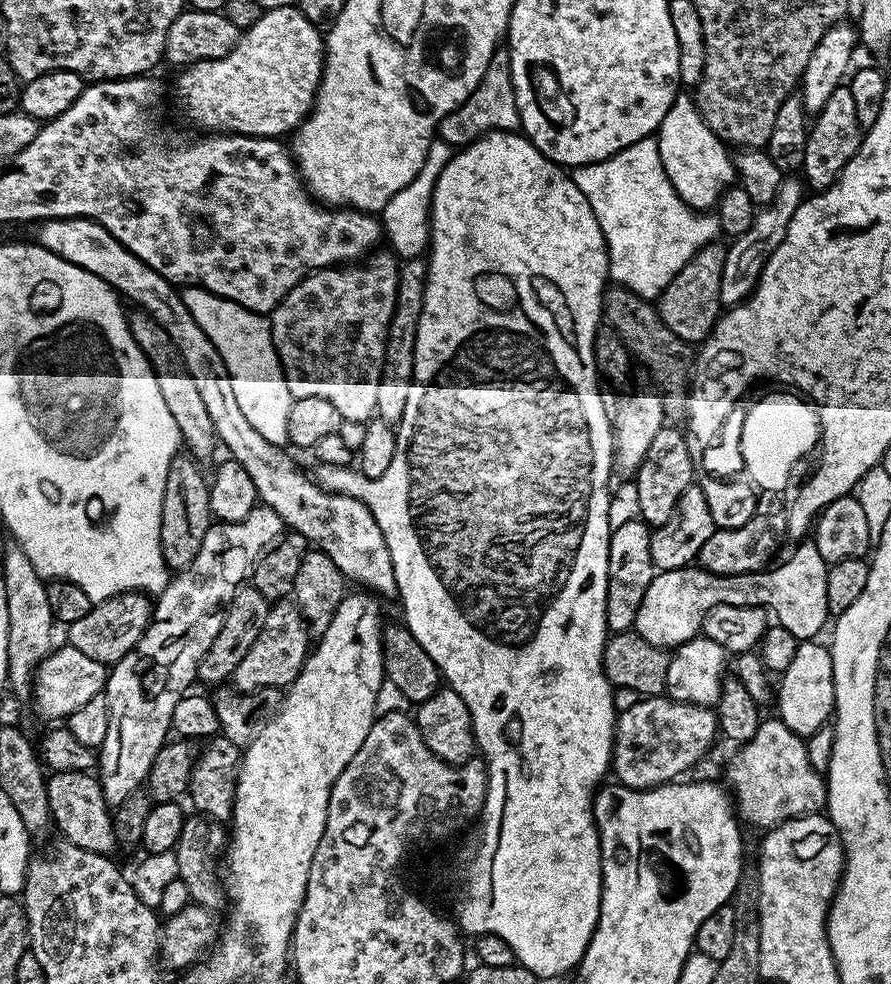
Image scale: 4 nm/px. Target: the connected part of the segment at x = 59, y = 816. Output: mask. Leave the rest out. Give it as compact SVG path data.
M52 772L51 775L47 777L48 785L46 786L46 798L50 802L50 814L52 815L52 823L54 825L55 831L60 831L59 835L63 839L67 840L69 844L74 846L82 846L82 850L90 850L94 854L102 854L103 856L108 856L112 854L112 851L117 851L118 845L116 839L114 838L114 826L112 825L113 813L110 811L109 804L104 800L104 791L100 788L100 781L97 779L92 772Z

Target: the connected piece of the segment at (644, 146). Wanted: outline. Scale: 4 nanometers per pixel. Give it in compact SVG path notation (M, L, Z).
M655 135L634 142L634 146L626 146L605 160L593 164L582 164L573 167L570 172L572 181L582 190L586 202L590 202L590 210L594 210L594 218L598 218L598 226L604 235L608 247L608 274L613 285L630 290L646 301L652 302L660 297L670 286L670 282L707 244L717 243L721 239L719 218L708 210L697 210L682 202L662 166L662 158L658 150Z

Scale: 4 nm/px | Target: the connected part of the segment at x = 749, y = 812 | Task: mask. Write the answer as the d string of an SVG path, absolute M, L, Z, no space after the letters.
M761 719L758 734L735 751L728 764L727 787L734 797L735 811L745 825L753 824L759 830L767 830L796 816L819 813L825 807L825 777L810 766L802 737L794 734L794 730L790 730L780 719Z

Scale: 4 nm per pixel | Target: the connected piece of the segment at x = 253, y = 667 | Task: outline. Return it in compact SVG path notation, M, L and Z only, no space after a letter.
M291 599L277 600L269 607L266 622L262 626L258 638L254 638L254 646L250 646L250 650L246 650L246 658L242 658L242 662L238 662L238 666L232 672L231 683L237 692L255 692L257 688L287 689L298 678L305 660L308 659L309 651L310 629L308 623L304 621L304 615Z

